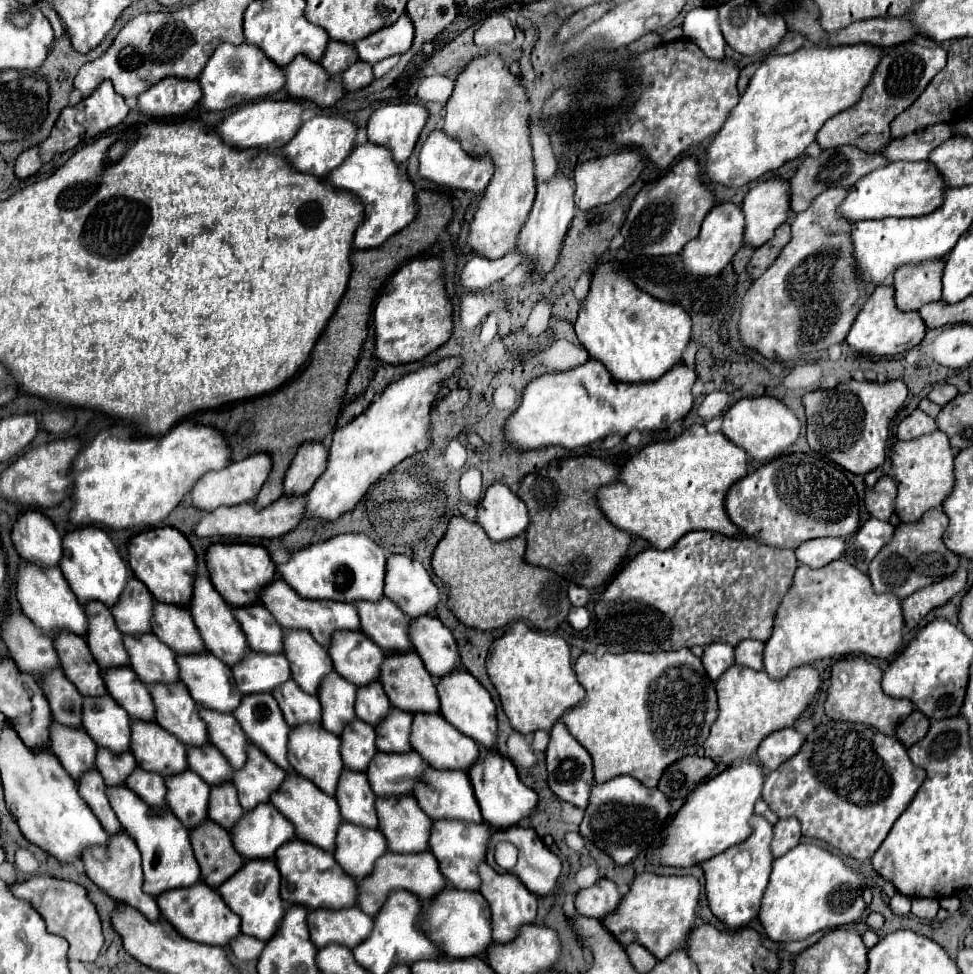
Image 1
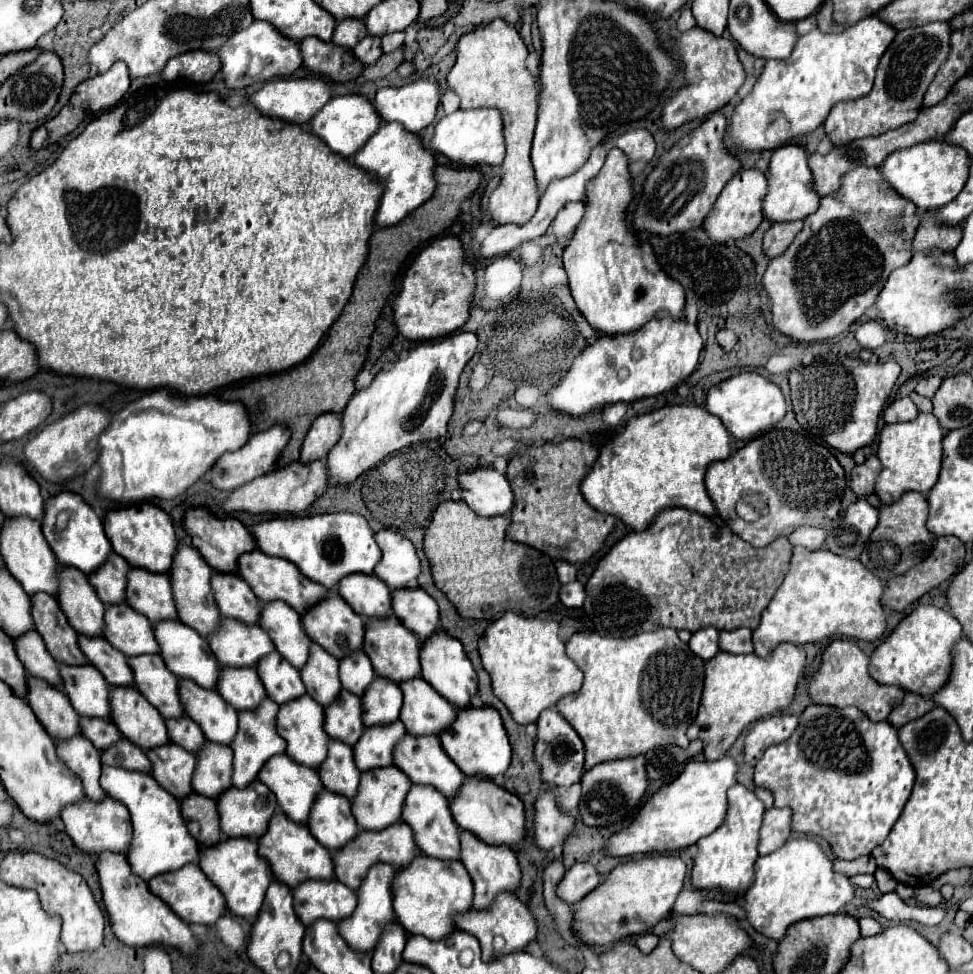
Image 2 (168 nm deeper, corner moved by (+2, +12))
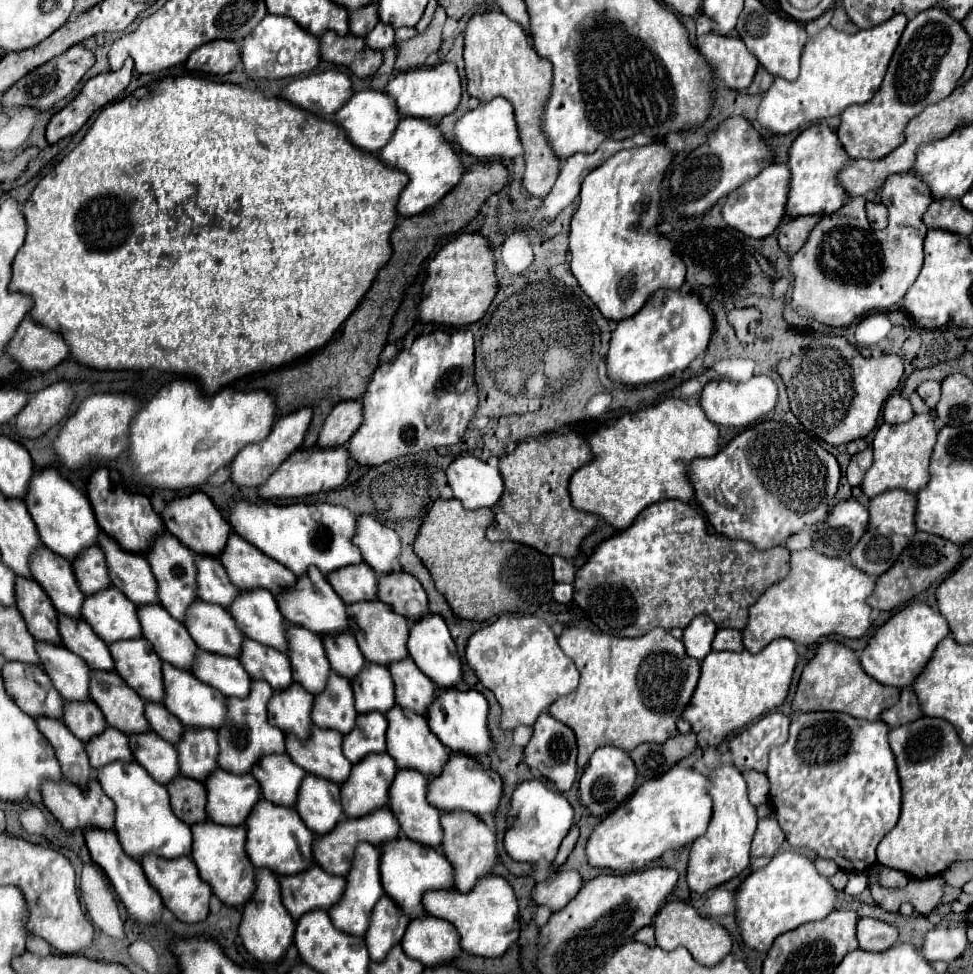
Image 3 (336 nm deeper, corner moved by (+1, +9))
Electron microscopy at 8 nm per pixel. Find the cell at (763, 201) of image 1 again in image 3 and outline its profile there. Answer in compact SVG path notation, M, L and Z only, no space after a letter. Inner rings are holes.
M813 125L805 129L791 145L787 155L787 167L791 171L789 189L787 189L787 205L785 215L801 217L801 215L829 215L835 213L845 201L847 193L837 185L837 169L841 169L849 161L849 155L841 147L837 133L827 125Z

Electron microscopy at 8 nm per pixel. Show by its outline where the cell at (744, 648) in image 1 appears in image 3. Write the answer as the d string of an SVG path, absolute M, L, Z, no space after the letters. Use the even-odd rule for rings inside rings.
M719 629L713 639L715 651L743 651L743 633L737 629Z

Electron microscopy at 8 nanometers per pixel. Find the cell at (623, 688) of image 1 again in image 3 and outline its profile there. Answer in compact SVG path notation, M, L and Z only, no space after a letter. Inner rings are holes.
M588 620L585 621L585 627L566 627L559 637L559 647L575 661L581 673L579 687L569 695L559 697L549 707L549 713L563 725L571 727L577 737L579 769L583 769L589 763L589 757L599 747L613 745L629 751L641 743L665 743L669 737L675 737L679 733L677 721L681 719L685 707L689 705L695 693L701 671L701 663L689 657L683 647L683 641L675 639L667 629L653 629L637 639L621 639L605 635L599 630L592 630Z

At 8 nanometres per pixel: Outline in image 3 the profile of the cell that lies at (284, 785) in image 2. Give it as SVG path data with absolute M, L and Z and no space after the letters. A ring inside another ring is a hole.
M287 753L261 757L251 773L261 785L261 797L281 807L295 807L301 781L307 775Z

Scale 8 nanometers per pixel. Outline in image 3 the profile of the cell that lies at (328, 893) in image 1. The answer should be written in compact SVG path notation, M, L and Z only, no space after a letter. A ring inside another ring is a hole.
M261 799L261 803L257 803L257 809L253 809L253 815L249 815L249 821L245 825L247 825L245 849L257 869L269 869L275 875L297 875L307 871L315 863L313 859L315 835L313 831L307 829L307 825L301 821L295 809L283 809Z

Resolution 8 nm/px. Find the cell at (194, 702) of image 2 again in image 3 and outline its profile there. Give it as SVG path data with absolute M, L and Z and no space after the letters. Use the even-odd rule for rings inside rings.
M163 665L163 681L165 681L165 707L175 717L181 717L185 727L193 729L215 729L219 731L227 721L227 699L217 693L213 687L197 681L193 673L185 673L181 669L173 669L173 665Z

